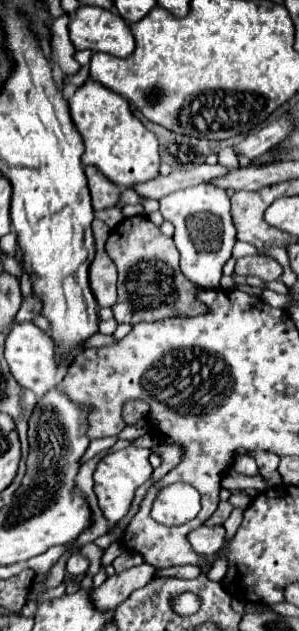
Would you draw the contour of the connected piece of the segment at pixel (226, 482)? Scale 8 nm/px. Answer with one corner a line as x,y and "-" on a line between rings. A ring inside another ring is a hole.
225,474
223,478
223,488
229,490
245,490
245,488
255,488
259,492
263,492
267,488
265,480
261,480
261,476
243,476
243,474

